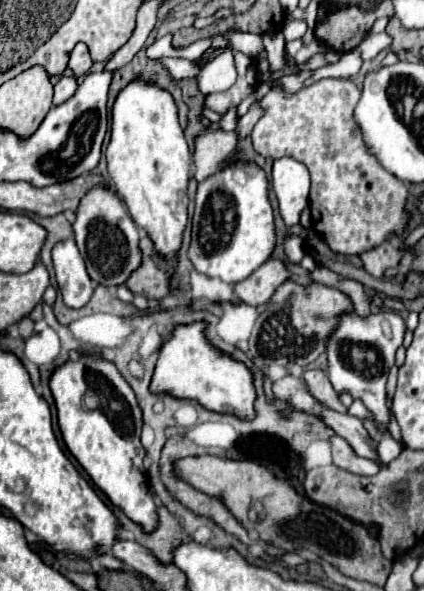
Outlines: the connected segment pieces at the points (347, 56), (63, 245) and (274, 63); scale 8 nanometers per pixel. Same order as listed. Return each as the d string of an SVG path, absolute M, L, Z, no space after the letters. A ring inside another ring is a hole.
M352 49L352 51L344 53L344 57L342 57L336 65L328 65L328 67L316 69L316 73L314 73L310 79L306 79L306 85L314 83L314 81L318 81L318 79L324 79L324 77L340 77L340 79L354 77L354 75L360 71L362 63L364 63L362 55L360 55L356 49Z
M66 239L56 243L52 249L52 263L58 281L58 289L66 307L80 309L88 303L94 291L94 283L88 277L86 263L74 243L74 239Z
M264 33L262 39L264 39L264 47L266 47L266 53L268 53L268 61L270 61L270 71L282 69L284 67L284 39L282 39L282 33L274 33L274 35Z

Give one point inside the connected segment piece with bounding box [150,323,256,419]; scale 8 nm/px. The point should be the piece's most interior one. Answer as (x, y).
(189, 367)

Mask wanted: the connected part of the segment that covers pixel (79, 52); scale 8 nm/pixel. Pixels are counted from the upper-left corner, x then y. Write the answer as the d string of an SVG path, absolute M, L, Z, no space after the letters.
M78 43L72 53L70 53L70 63L68 67L74 71L76 77L82 77L90 71L92 67L92 59L90 59L90 53L88 53L88 47L84 43Z

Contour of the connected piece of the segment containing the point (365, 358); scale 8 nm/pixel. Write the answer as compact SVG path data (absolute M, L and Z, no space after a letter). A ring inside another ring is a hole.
M356 311L338 315L338 325L328 337L328 379L336 393L350 393L360 399L388 431L388 405L386 405L386 379L394 365L394 355L404 341L406 323L396 311L378 311L360 317Z

